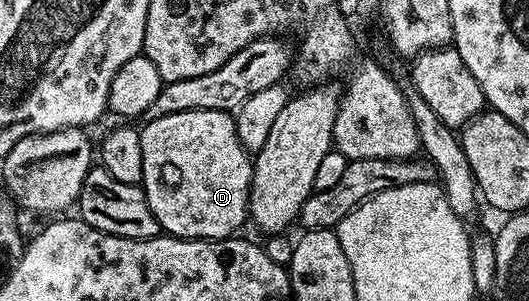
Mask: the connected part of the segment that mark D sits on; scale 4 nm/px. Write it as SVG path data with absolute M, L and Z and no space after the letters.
M188 110L187 112L175 112L171 116L154 118L146 121L140 127L141 147L143 148L143 176L140 185L145 191L145 199L155 216L155 220L161 225L166 235L175 238L203 238L216 240L227 238L238 233L237 230L244 222L247 222L247 215L251 205L249 197L249 186L253 183L253 158L250 151L243 148L243 144L237 135L237 123L232 113L223 110Z

